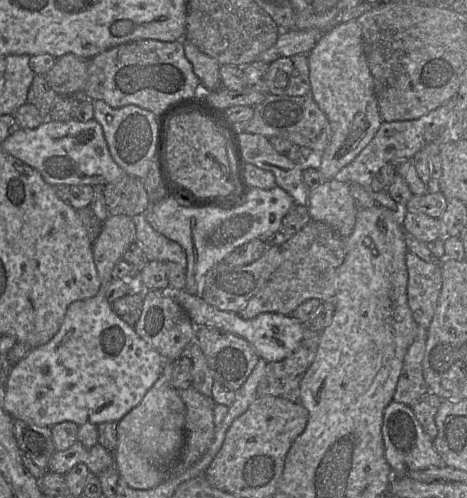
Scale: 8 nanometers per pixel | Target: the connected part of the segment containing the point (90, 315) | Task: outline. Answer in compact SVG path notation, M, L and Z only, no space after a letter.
M110 215L103 222L101 232L92 245L100 289L92 298L72 302L57 334L46 344L33 348L13 366L3 389L3 408L14 419L47 427L64 421L71 421L79 426L85 423L99 425L103 422L119 422L140 404L157 381L164 367L164 358L137 334L134 327L114 312L112 304L106 298L106 289L112 280L115 264L135 241L136 226L132 217Z

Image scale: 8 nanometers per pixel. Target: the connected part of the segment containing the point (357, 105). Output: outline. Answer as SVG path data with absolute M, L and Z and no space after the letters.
M356 20L323 32L307 56L311 95L326 114L332 130L331 140L319 158L318 170L325 180L331 180L370 143L382 119L363 50L361 27Z

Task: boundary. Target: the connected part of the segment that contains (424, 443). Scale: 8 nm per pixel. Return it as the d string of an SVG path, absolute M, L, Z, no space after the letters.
M395 400L387 405L383 415L382 436L385 458L395 476L407 476L411 471L443 465L440 455L434 448L433 439L424 432L411 406Z

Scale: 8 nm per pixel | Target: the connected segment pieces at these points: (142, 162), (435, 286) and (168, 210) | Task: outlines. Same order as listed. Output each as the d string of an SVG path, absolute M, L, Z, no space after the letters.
M95 100L94 119L102 126L104 136L115 163L126 175L144 180L155 156L158 143L158 120L151 111L136 105L112 108L102 100Z
M407 252L406 266L409 308L418 327L428 328L435 314L442 286L440 264L426 262L416 254Z
M279 186L268 190L250 187L244 204L234 209L188 208L166 196L151 204L144 214L154 230L184 249L187 256L185 291L202 296L206 273L246 242L258 237L274 237L282 226L283 217L294 204L294 199Z

